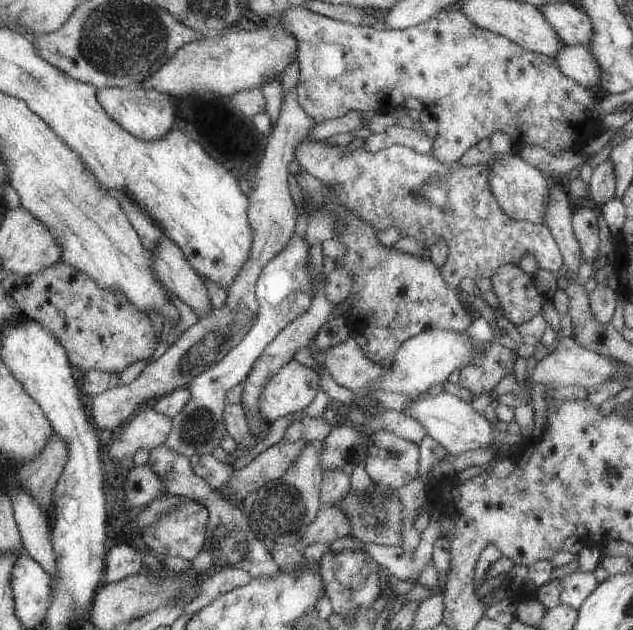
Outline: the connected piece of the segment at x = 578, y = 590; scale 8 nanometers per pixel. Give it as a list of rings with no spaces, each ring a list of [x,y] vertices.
[[[574,571],[557,579],[560,582],[560,588],[562,588],[560,593],[558,593],[559,602],[574,608],[574,610],[578,610],[578,607],[585,602],[585,599],[597,587],[592,571]]]

